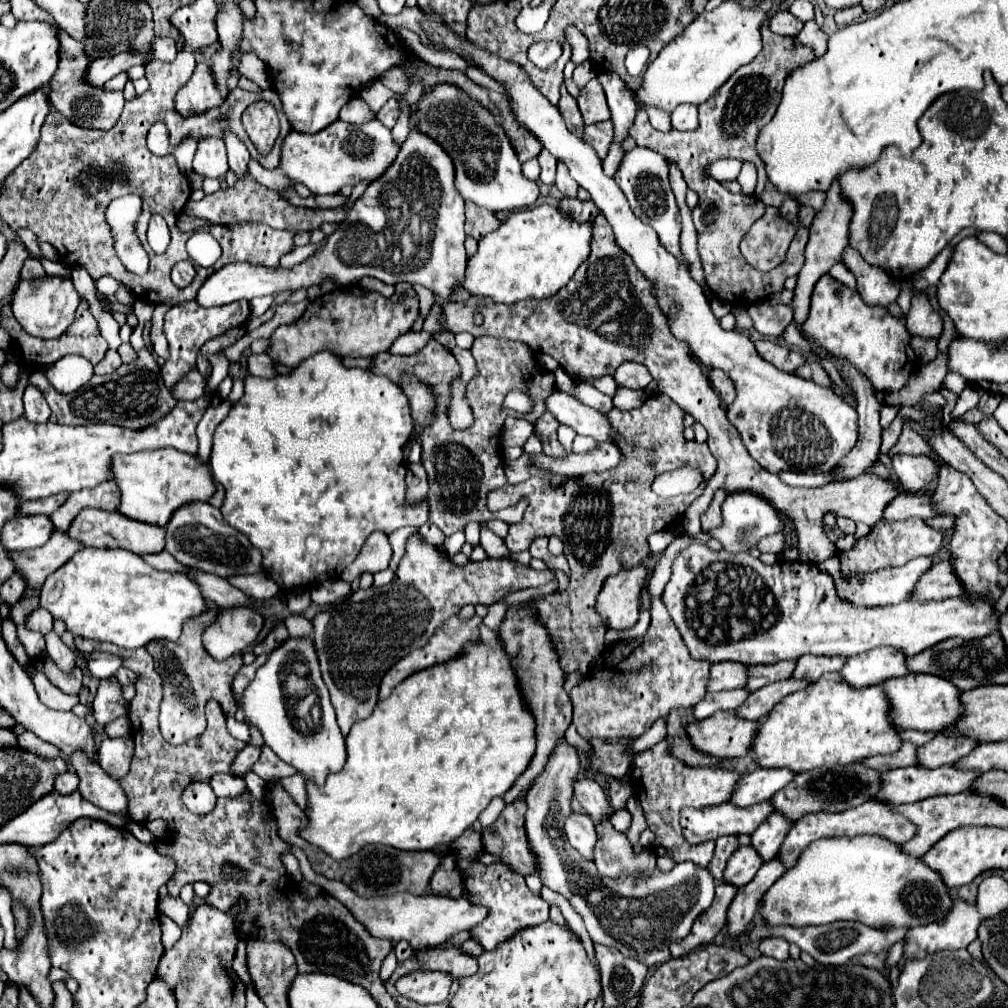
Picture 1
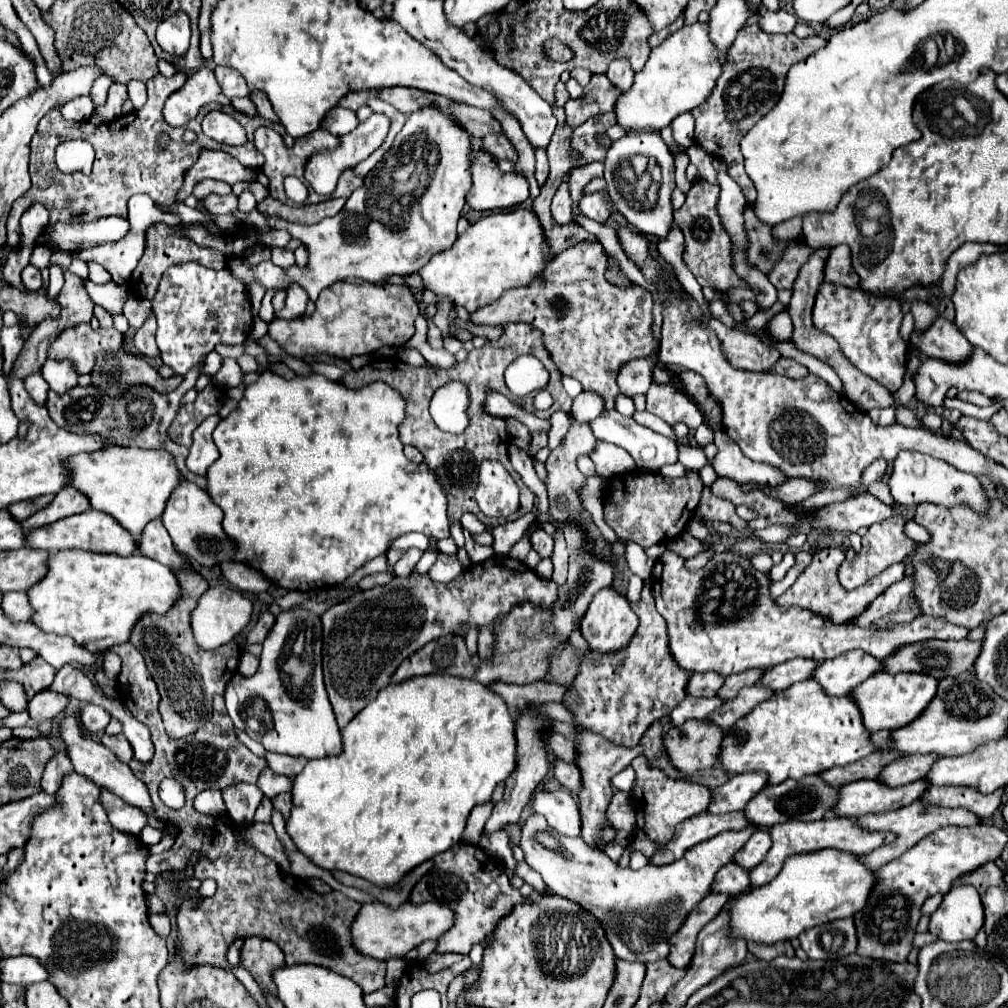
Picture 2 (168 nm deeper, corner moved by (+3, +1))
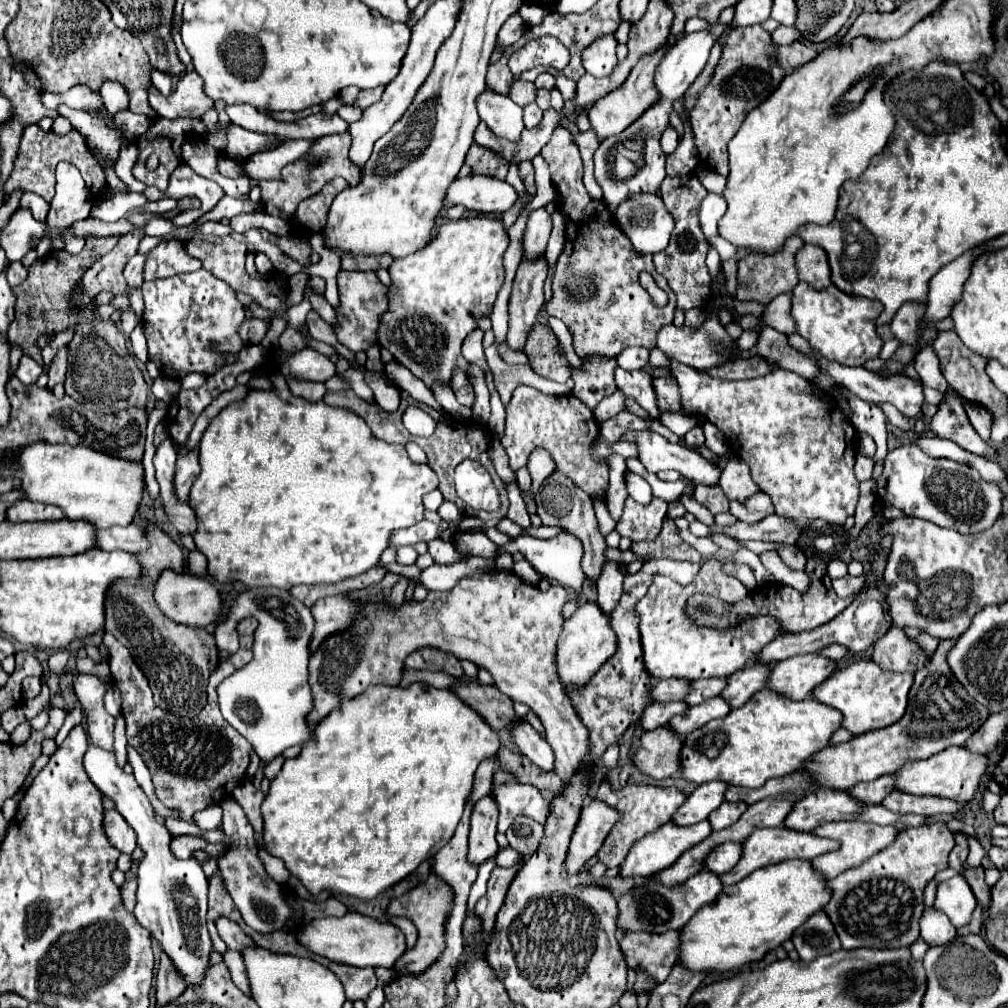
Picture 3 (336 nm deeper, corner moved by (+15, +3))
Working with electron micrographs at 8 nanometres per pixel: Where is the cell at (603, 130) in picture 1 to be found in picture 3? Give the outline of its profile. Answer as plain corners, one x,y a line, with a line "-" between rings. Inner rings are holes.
557,127
551,135
551,141
541,149
559,195
557,209
565,217
565,247
553,267
553,297
541,307
537,321
549,327
549,317
561,319
569,327
575,353
581,359
597,355
617,357
625,347
631,345
653,349
657,329
673,321
675,295
665,279
661,281
661,275
657,275
653,267
653,255
637,253
625,233
613,221
613,215
605,203
589,197
581,181
581,155
571,139
573,135
567,129
-
643,269
663,283
661,289
669,295
669,305
665,309
657,309
651,303
649,293
639,285
637,275

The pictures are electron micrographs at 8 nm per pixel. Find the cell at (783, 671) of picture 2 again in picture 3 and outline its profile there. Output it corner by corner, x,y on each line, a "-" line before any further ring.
761,663
745,665
741,671
735,671
727,677
727,687
721,691
721,699
729,703
729,707
737,709
741,707
753,693
761,691
765,687
769,675
769,667

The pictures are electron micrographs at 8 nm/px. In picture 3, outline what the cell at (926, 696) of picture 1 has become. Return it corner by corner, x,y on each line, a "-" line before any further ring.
857,661
835,671
829,679
819,683
813,691
813,697
843,713
841,727
847,729
851,735
867,733
873,729
889,727
901,719
907,707
907,695
913,685
913,673
891,673
881,671
873,661

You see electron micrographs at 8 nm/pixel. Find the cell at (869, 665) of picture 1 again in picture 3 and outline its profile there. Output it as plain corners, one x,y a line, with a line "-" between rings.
819,653
797,655
793,659
785,659
769,667
767,687
793,701
803,701
811,697
813,689
821,681
825,681
835,669
837,663

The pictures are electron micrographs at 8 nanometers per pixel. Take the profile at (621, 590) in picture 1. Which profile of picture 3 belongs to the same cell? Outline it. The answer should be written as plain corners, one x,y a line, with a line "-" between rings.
585,603
579,607
573,617
569,617
563,625
563,631
557,641
555,651
555,667
561,683
565,687
581,687
589,683
589,679
599,671
599,667
615,653
617,637
611,629
609,617
601,613
597,603

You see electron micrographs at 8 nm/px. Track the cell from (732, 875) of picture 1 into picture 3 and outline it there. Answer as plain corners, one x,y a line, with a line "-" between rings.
705,869
699,871
697,875
693,875
691,879
687,879
683,885
673,887
673,891
667,889
665,885
661,885
659,881
647,879
647,883
645,883
645,879
639,879
637,885
633,887
633,891
629,891
617,899
617,903
619,903
617,929
623,933
633,933
633,931
665,933
671,929
677,931
697,913
697,909
713,903
717,899
717,895
721,893
721,889
723,889
723,885
721,885
719,877

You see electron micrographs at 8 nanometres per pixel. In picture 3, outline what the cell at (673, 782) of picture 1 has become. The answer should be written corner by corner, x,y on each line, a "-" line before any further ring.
627,785
623,789
605,789
603,793
597,795
597,799
605,801
609,807
617,809
619,815
621,815
621,819
615,823
615,827
611,829
611,833
607,835
603,847
597,853
599,861
607,869
611,869
611,867
617,867
625,859
629,847
635,841
639,841
647,833
653,833
661,825
665,825
687,797
681,791
673,789
673,787
665,789
665,787
653,787
653,785

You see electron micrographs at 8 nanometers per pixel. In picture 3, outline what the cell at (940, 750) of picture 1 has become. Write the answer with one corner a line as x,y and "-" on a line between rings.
883,775
881,779
869,783
857,783
849,789
849,795
853,795
853,799
861,799
861,803
865,805
879,805
885,799
885,795
893,791
893,783
895,775

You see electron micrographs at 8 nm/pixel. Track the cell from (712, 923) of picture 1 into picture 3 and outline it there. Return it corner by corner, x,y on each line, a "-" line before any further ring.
667,931
661,935
651,933
629,933
623,935
621,953
631,969
641,967
653,983
663,983
677,961
679,931

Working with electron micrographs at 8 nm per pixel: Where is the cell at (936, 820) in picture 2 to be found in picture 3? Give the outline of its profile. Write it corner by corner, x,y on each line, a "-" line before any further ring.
837,821
837,823
825,823
817,829
813,829
813,835
817,837
827,837
827,839
835,839
839,841
839,849
825,853
817,859
811,861
811,867
823,875
823,879
833,879
839,873
843,873
845,869
857,867
859,863
863,863
865,859
869,859
871,855
875,855
877,851
881,851
883,847
887,847
895,837
897,837
897,829
893,825
887,827
879,827
875,823
861,823
861,821

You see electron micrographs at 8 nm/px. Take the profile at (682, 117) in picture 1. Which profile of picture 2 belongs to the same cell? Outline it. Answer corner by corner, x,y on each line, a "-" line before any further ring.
683,113
677,119
673,119
671,129
673,129
673,139
683,145
683,147
691,147
693,145
693,115
691,113

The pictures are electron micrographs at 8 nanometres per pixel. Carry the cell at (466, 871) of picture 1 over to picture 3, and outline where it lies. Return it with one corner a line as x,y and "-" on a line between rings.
429,875
427,881
419,883
417,887
413,887
411,891
407,891
405,895
401,897
395,897
385,915
387,919
389,917
407,917
413,921
413,925
417,927
417,943
413,949
407,949
397,961
395,961
395,971
399,975
417,975
421,973
423,969
429,967
429,963
433,963
441,951
445,949
445,921
447,921
447,913
451,911
451,905
453,905
453,893
451,893
451,887
445,885
441,879
437,879
437,875

